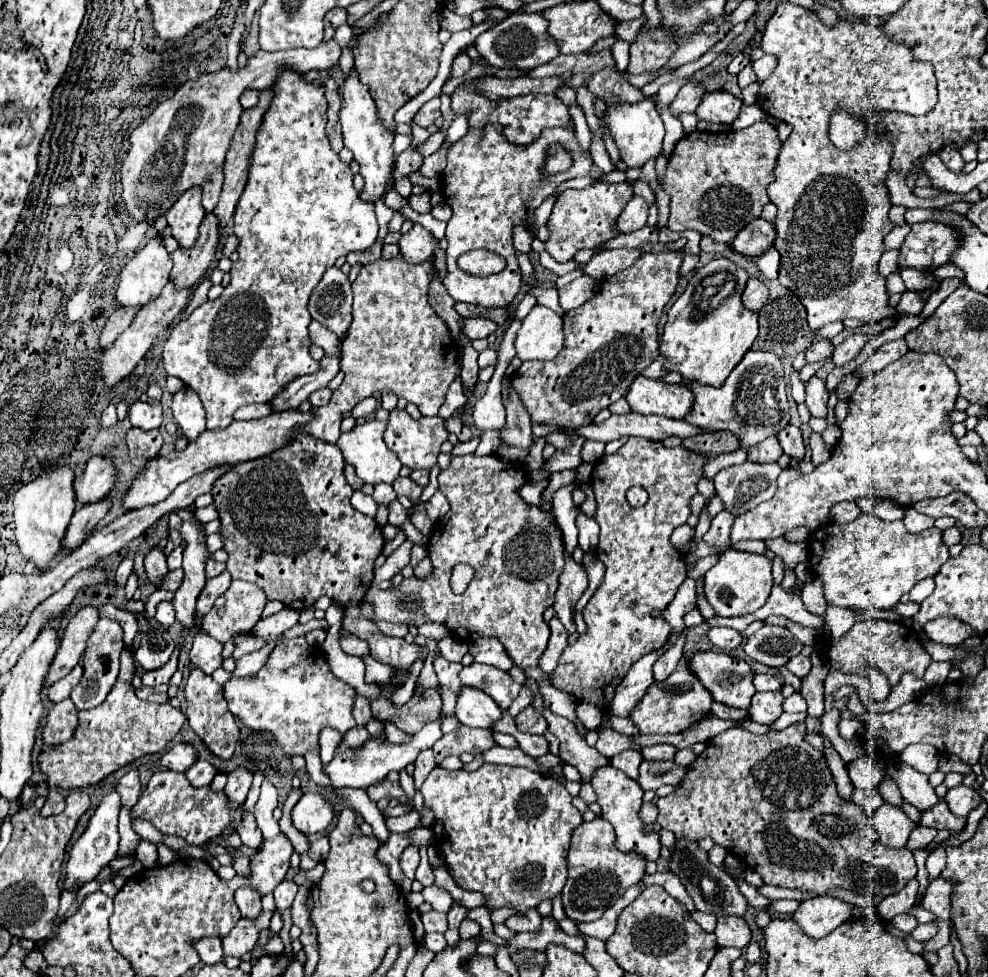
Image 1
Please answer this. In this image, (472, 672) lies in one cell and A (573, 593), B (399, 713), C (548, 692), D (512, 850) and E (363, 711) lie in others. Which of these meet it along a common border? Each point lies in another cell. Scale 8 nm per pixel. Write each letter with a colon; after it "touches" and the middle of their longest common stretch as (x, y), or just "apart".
A: apart
B: apart
C: apart
D: apart
E: apart

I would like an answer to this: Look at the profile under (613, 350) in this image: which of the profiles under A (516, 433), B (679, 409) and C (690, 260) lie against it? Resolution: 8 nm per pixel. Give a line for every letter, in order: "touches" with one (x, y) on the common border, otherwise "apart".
A: touches (522, 401)
B: touches (630, 385)
C: touches (681, 261)

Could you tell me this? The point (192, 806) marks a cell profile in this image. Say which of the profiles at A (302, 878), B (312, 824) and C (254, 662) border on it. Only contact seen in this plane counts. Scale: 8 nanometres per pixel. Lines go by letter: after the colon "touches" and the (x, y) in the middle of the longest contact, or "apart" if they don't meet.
A: apart
B: apart
C: apart

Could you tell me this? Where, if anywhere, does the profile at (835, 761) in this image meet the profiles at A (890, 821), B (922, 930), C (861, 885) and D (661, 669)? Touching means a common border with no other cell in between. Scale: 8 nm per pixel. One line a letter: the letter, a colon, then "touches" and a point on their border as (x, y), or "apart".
A: apart
B: apart
C: touches (834, 781)
D: apart

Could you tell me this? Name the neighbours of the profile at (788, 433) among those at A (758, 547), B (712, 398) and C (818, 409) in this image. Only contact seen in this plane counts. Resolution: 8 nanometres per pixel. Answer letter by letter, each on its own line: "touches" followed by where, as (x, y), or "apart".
A: apart
B: touches (781, 429)
C: apart

